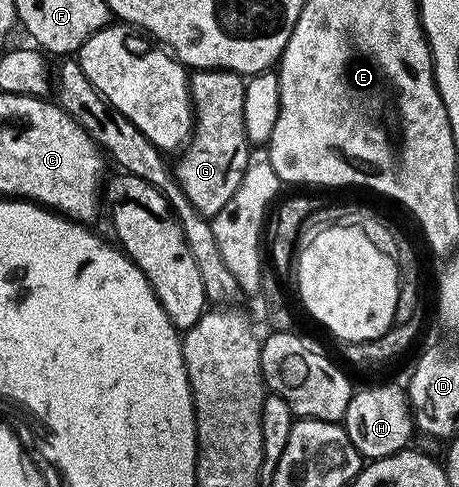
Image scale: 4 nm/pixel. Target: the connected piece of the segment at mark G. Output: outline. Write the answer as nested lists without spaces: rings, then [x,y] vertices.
[[[193,70],[188,80],[190,107],[200,128],[184,151],[174,174],[190,205],[205,217],[213,217],[231,199],[248,167],[250,144],[244,132],[245,76],[230,70]]]

